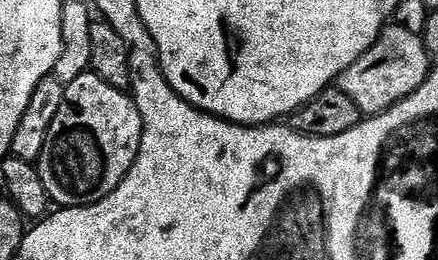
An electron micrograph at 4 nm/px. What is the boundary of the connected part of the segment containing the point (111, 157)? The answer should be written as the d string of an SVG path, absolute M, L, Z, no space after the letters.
M91 73L70 81L64 88L62 109L58 109L58 117L50 121L50 133L46 133L46 145L42 145L42 153L36 163L42 185L46 185L46 193L53 204L57 208L89 207L114 193L126 173L136 164L143 132L140 110L128 91L120 91Z

